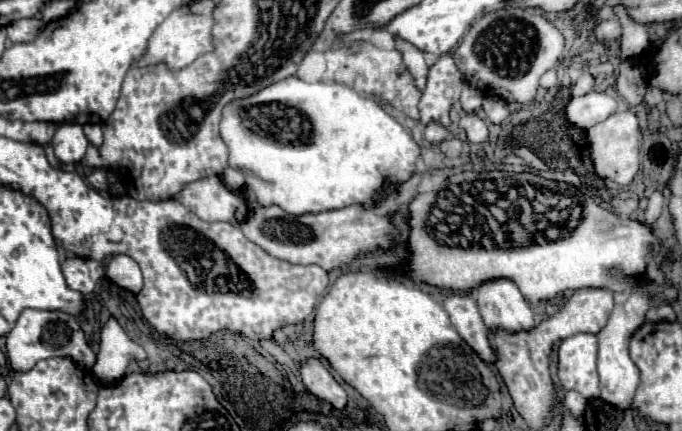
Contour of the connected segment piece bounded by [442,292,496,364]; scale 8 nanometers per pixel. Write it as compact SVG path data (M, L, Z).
M450 292L444 298L442 306L450 314L450 322L456 326L458 334L478 352L478 356L488 364L494 362L496 354L490 348L488 330L482 322L482 316L478 312L478 304L474 302L474 298L460 292Z

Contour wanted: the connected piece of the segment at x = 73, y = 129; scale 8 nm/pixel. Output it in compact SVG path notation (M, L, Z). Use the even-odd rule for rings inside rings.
M60 124L50 146L54 154L58 150L58 160L64 164L76 164L84 158L88 150L88 140L80 124Z

